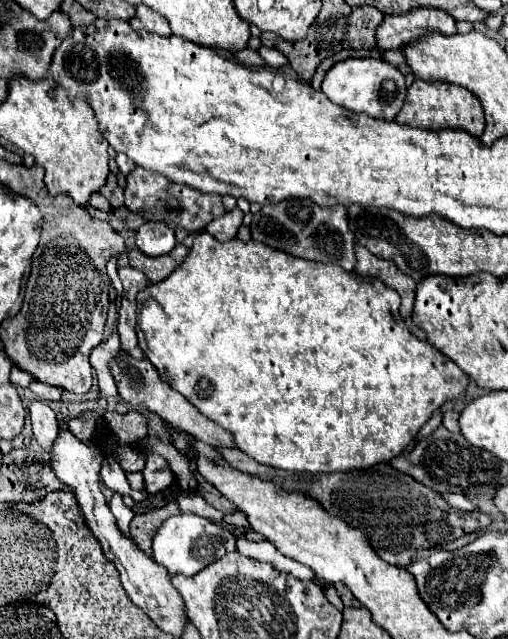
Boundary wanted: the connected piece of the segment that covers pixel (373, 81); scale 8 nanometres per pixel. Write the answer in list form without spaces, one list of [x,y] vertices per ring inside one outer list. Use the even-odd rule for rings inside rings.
[[[351,57],[335,63],[327,71],[321,83],[321,91],[327,95],[327,99],[331,99],[333,103],[341,105],[351,113],[367,113],[375,119],[393,121],[399,109],[403,107],[407,87],[405,87],[405,77],[401,69],[397,69],[395,65],[373,57],[363,57],[363,59]]]

